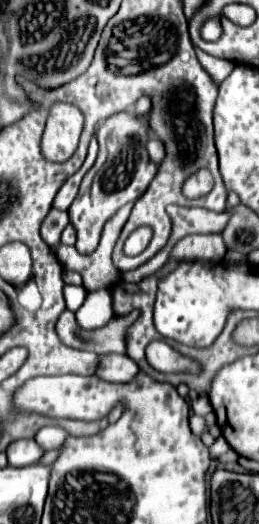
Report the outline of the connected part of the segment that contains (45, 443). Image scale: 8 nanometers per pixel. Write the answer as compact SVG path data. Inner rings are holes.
M42 427L34 439L38 441L38 445L44 451L50 451L50 449L58 449L66 437L68 437L68 433L64 433L64 429L60 429L60 427Z

